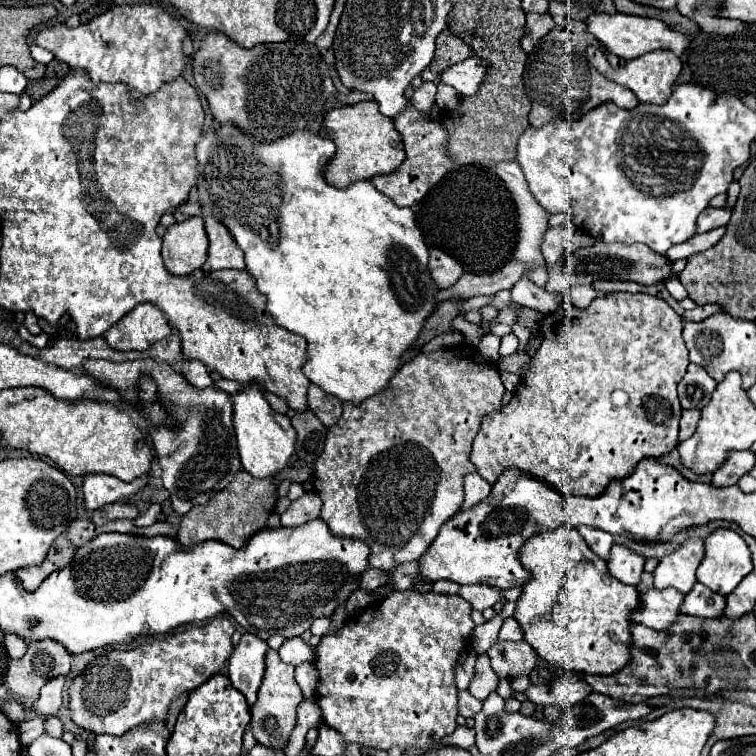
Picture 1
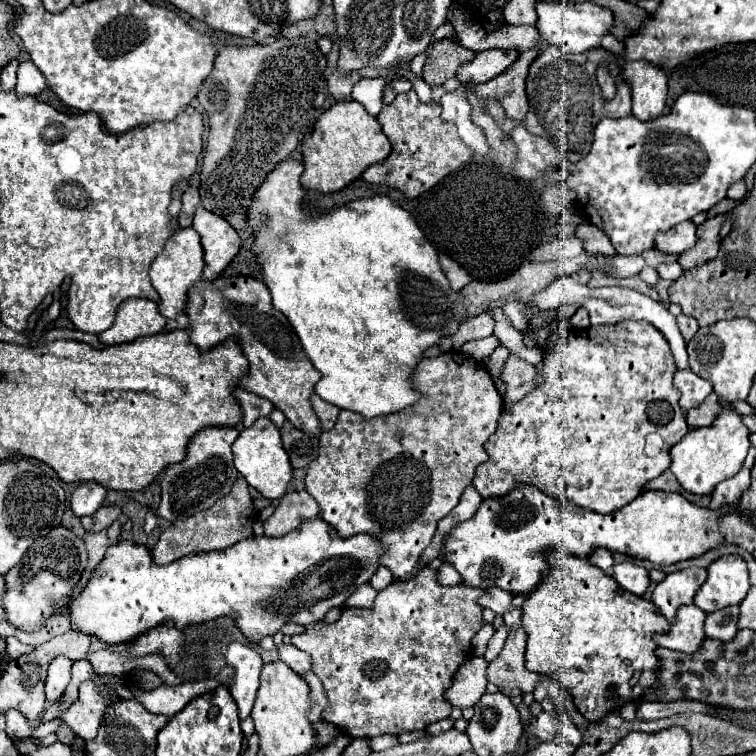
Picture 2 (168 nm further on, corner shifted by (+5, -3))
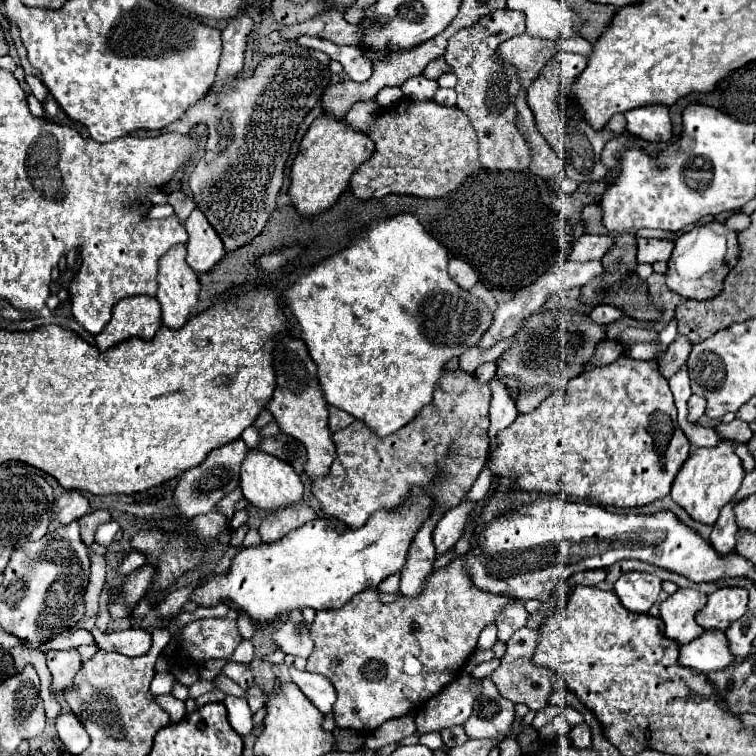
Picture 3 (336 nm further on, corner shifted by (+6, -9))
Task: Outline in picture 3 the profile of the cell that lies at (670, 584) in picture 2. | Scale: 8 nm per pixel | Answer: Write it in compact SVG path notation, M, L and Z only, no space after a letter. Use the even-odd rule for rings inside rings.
M679 588L661 604L661 620L665 624L665 636L679 642L689 644L703 634L703 628L695 622L697 612L705 606L707 596L691 590Z

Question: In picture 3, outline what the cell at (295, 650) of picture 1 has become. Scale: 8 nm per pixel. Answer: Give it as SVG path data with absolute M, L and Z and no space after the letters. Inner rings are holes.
M291 666L291 680L301 688L301 692L315 702L315 706L323 712L329 714L333 710L333 704L337 700L335 688L331 686L331 682L319 674L311 674L311 672L299 672L295 666Z

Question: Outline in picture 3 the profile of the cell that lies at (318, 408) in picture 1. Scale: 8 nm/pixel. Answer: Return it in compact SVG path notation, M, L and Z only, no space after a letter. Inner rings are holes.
M329 406L329 430L331 432L337 432L337 430L343 430L347 428L355 418L335 406Z

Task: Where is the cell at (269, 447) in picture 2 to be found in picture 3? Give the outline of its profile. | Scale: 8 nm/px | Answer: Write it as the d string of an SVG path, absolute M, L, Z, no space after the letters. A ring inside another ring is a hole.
M249 450L243 470L241 470L241 492L245 500L255 506L257 510L273 510L281 506L291 506L301 500L303 496L303 482L299 474L283 460L271 458L269 454L259 454L259 450Z

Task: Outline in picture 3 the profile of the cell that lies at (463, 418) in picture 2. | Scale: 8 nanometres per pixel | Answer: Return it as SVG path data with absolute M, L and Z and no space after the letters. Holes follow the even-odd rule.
M457 370L457 372L445 372L443 378L439 380L435 392L433 392L433 400L429 406L425 406L405 428L401 428L399 432L379 438L373 430L369 430L361 420L355 420L351 426L347 426L345 430L339 430L333 434L333 442L337 446L337 458L331 466L329 476L319 478L313 482L313 494L315 498L321 502L321 510L325 512L325 516L329 518L337 518L341 522L345 522L351 528L361 528L369 516L377 510L393 510L397 508L403 498L407 496L407 492L411 490L411 486L421 486L425 488L429 494L433 494L435 498L435 510L431 512L431 518L421 526L421 530L417 532L407 562L401 570L401 594L403 596L417 596L423 592L427 576L433 572L433 562L437 558L435 546L433 546L433 538L431 532L435 528L435 524L439 522L439 518L453 506L459 506L463 496L467 494L467 490L471 488L471 484L477 480L479 472L483 470L483 464L487 460L487 452L489 452L489 436L487 436L487 428L489 428L489 400L491 400L491 388L487 384L477 382L475 376Z

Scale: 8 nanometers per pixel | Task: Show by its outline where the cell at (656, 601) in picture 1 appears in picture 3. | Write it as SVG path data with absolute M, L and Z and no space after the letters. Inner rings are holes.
M705 630L701 638L689 642L687 646L681 646L681 656L679 656L679 662L683 666L705 674L715 670L725 670L735 660L737 658L729 650L727 636L715 634L715 630Z

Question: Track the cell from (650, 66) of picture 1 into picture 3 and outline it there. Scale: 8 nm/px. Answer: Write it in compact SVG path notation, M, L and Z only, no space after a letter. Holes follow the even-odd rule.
M641 106L625 114L631 136L647 142L667 142L671 138L671 118L667 106Z

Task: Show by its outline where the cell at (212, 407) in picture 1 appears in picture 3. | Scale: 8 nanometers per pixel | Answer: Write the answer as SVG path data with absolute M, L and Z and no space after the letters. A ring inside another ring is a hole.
M239 438L235 442L229 442L217 450L213 450L205 462L201 462L199 466L187 470L181 480L179 480L179 486L175 490L175 502L177 502L177 508L179 508L179 514L187 516L187 518L193 518L193 516L199 516L199 514L207 514L215 508L215 504L225 496L229 494L231 490L235 490L239 486L239 468L241 468L241 462L245 460L247 456L247 446L245 442Z

